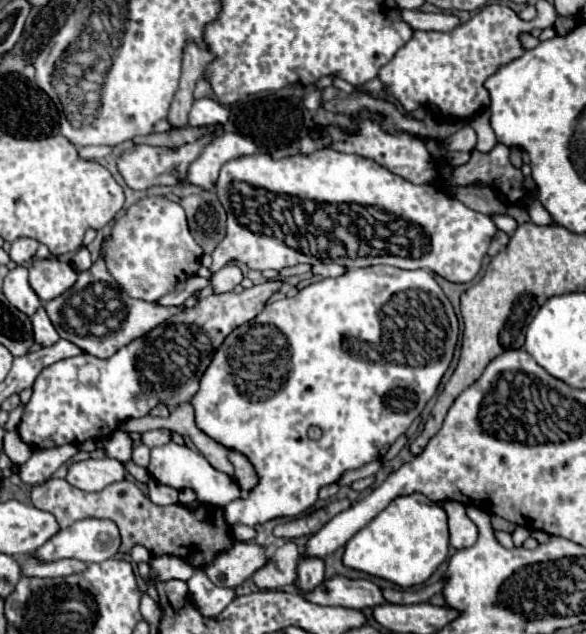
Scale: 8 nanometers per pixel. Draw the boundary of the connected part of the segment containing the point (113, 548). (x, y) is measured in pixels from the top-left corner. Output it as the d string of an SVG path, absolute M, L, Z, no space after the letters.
M84 518L74 522L72 526L60 530L54 534L42 548L36 550L36 556L40 560L60 560L60 558L76 558L82 562L104 562L120 552L120 532L118 526L112 520L102 520L102 518Z

